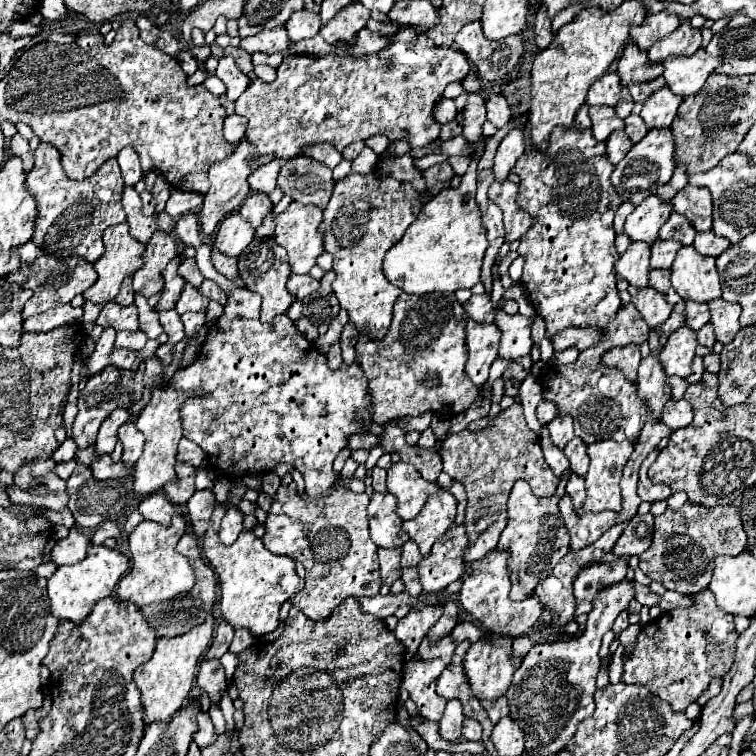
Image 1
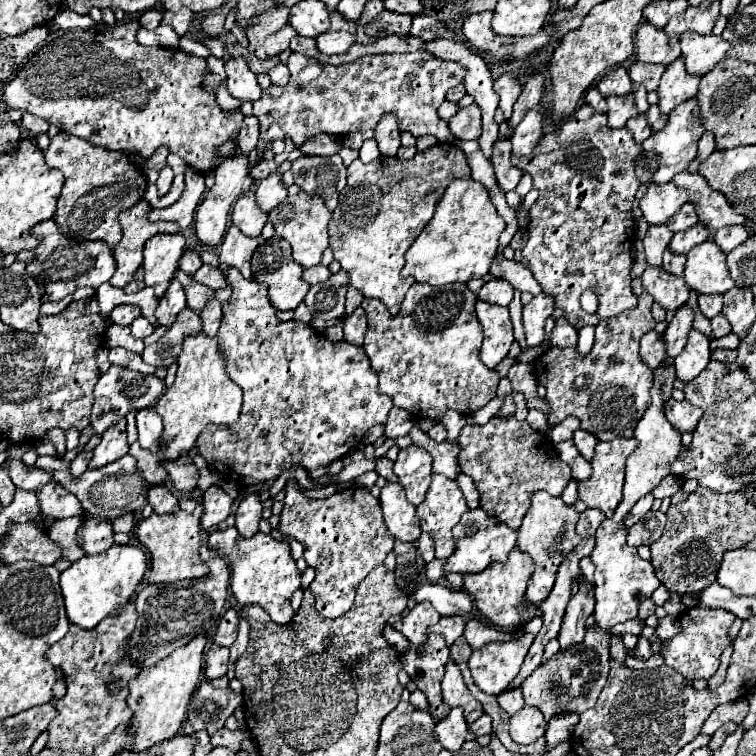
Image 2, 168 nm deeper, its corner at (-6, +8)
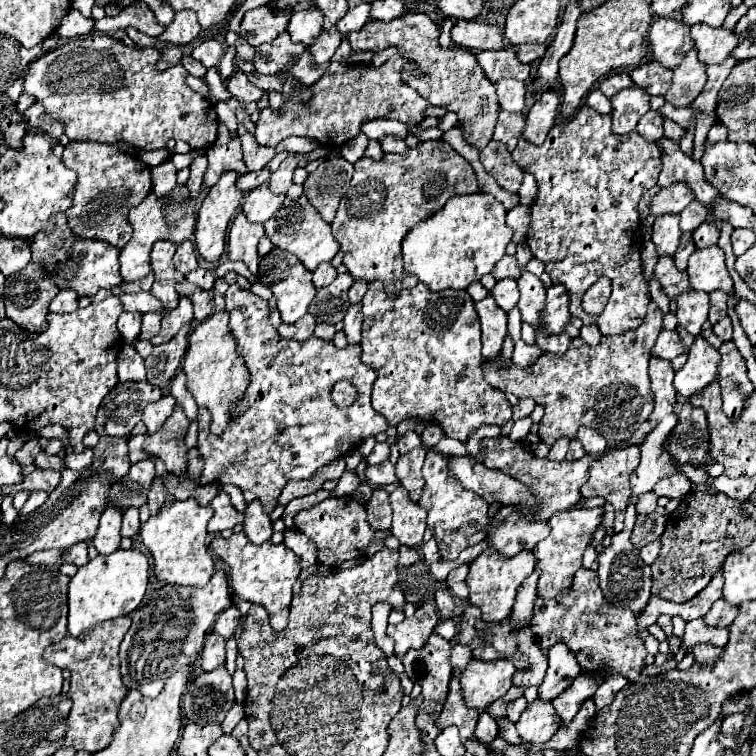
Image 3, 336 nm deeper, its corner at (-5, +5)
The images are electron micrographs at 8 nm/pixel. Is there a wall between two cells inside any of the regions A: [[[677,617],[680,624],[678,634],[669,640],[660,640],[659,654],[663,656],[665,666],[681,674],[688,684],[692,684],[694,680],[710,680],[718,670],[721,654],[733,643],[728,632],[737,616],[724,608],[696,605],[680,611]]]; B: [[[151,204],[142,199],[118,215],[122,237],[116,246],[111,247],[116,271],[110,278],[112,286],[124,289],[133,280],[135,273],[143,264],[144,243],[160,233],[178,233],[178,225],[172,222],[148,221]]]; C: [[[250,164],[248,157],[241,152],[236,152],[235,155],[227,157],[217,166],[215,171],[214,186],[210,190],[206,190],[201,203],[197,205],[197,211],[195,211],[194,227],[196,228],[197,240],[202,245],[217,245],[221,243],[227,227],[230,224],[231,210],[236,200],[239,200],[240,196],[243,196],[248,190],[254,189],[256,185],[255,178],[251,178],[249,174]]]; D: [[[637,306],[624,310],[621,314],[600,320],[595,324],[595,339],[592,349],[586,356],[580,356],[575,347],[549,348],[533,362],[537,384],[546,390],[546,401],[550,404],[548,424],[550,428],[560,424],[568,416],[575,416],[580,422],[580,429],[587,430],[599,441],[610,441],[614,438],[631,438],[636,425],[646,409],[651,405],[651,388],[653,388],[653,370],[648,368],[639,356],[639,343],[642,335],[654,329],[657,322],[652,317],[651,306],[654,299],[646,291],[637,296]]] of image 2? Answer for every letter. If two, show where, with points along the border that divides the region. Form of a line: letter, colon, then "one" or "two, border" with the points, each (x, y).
A: one
B: one
C: one
D: one

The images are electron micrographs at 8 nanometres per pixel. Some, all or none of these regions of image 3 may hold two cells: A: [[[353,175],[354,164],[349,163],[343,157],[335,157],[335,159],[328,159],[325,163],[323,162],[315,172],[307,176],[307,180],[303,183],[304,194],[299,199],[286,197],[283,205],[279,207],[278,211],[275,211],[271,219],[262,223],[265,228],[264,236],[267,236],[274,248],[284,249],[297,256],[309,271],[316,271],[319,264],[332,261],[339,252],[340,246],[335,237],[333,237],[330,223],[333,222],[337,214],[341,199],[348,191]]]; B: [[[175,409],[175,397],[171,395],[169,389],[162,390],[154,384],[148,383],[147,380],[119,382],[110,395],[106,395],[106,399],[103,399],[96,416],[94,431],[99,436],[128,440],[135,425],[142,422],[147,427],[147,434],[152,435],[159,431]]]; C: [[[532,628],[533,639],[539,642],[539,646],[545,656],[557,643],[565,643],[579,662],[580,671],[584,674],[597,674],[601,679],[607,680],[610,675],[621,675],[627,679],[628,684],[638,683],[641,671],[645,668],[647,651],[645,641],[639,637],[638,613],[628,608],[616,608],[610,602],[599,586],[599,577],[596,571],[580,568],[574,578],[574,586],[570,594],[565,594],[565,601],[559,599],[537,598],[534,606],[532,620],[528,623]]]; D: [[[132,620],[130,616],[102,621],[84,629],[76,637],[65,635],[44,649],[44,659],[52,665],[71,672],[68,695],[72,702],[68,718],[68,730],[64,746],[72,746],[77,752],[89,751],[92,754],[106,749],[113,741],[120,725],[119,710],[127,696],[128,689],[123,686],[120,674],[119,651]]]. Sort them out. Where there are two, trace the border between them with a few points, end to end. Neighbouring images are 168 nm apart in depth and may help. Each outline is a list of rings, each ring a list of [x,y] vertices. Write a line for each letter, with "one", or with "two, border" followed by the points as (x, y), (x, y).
A: two, border (304, 194), (320, 216), (329, 224)
B: two, border (164, 390), (161, 396), (144, 407), (141, 415), (142, 421)
C: one
D: one

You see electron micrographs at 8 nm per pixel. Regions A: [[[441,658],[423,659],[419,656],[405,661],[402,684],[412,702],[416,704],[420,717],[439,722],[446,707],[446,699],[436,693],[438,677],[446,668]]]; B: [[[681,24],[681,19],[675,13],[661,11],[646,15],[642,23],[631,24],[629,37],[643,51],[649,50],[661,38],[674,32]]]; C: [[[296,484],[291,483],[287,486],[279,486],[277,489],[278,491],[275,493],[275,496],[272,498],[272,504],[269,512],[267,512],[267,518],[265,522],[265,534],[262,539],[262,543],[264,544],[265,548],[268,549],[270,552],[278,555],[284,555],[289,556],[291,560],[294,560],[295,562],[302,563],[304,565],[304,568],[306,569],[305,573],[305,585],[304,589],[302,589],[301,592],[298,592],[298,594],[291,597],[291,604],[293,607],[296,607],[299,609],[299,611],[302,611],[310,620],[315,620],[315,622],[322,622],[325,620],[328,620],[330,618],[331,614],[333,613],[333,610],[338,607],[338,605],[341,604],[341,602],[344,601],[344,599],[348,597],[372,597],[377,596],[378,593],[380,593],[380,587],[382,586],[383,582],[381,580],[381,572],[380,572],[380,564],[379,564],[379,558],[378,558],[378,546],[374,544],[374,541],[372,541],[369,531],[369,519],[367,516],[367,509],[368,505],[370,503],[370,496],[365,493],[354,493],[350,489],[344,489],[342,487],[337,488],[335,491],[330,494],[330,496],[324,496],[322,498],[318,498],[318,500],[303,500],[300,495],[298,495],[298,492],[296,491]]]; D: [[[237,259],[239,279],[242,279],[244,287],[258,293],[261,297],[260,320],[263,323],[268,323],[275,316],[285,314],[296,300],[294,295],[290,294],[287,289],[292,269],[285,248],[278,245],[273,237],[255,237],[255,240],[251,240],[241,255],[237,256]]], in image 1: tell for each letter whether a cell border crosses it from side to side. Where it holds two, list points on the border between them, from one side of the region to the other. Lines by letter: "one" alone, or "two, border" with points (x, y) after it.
A: one
B: one
C: one
D: one

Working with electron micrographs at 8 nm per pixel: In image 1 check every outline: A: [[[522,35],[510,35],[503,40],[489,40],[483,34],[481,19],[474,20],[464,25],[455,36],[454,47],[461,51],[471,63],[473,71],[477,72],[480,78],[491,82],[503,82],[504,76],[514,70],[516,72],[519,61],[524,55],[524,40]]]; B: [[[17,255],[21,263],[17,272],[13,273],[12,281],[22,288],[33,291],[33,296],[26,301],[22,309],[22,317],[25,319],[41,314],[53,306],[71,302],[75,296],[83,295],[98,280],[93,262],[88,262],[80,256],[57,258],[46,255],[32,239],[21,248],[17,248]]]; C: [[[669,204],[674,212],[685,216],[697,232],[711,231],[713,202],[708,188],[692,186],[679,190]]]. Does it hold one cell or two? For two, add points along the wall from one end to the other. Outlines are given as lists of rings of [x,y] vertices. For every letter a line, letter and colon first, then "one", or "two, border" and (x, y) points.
A: one
B: one
C: one

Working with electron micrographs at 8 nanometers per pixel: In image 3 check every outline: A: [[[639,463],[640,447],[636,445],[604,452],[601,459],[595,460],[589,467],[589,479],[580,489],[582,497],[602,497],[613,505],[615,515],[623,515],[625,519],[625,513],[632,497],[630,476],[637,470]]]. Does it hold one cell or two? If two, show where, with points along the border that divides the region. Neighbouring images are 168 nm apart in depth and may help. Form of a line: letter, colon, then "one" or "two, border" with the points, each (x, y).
A: one

